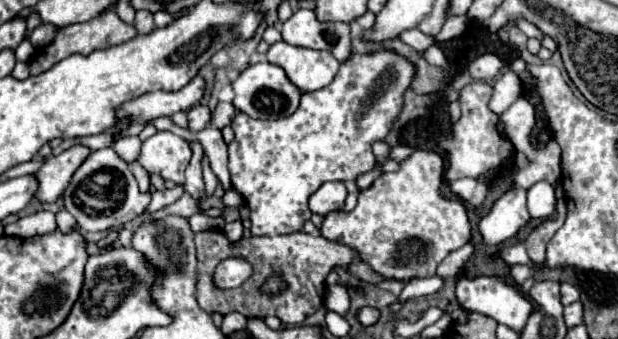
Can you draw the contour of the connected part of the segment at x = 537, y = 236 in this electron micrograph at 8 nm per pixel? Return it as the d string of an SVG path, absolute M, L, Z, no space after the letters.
M559 200L557 202L557 218L553 220L545 220L541 222L525 240L525 248L527 248L527 254L533 262L537 264L543 264L545 262L545 248L549 244L549 240L555 236L555 232L563 226L565 222L565 214L567 214L567 208L565 208L565 202Z

